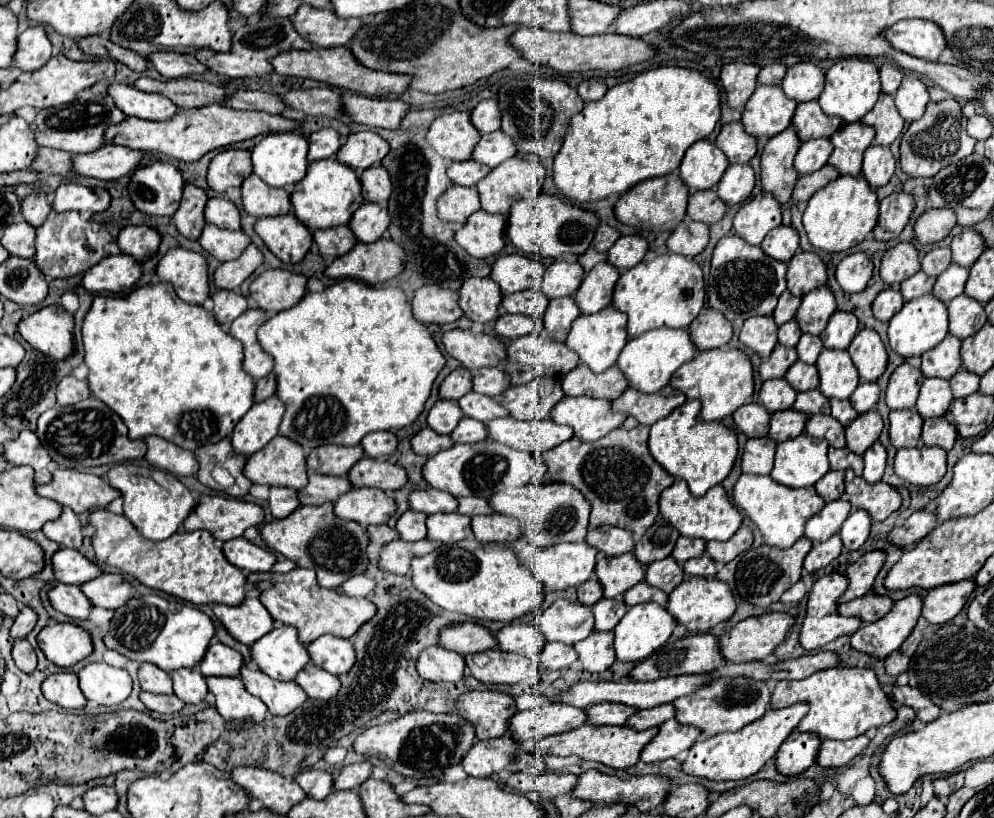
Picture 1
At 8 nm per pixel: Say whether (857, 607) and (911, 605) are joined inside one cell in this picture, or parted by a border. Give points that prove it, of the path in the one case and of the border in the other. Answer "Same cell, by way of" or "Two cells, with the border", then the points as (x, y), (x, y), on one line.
Two cells, with the border (863, 623), (871, 624), (880, 620), (880, 618), (883, 618), (892, 609), (894, 601)

